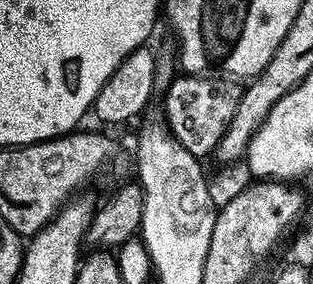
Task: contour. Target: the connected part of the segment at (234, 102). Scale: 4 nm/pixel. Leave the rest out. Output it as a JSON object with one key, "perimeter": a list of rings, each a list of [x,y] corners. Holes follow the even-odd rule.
{"perimeter":[[[191,76],[186,79],[183,90],[172,88],[166,91],[167,115],[165,121],[172,134],[194,158],[207,160],[216,153],[218,146],[225,139],[237,114],[241,90],[235,84],[226,81],[214,82],[211,76]],[[231,85],[231,86],[226,86]]]}

